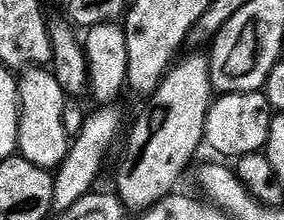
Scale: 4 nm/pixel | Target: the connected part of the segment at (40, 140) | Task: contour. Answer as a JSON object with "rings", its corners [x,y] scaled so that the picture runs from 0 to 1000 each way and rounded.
{"rings":[[[95,309],[77,323],[67,377],[67,677],[63,695],[144,764],[190,777],[236,723],[243,632],[222,532],[243,455],[215,382],[165,309]]]}

